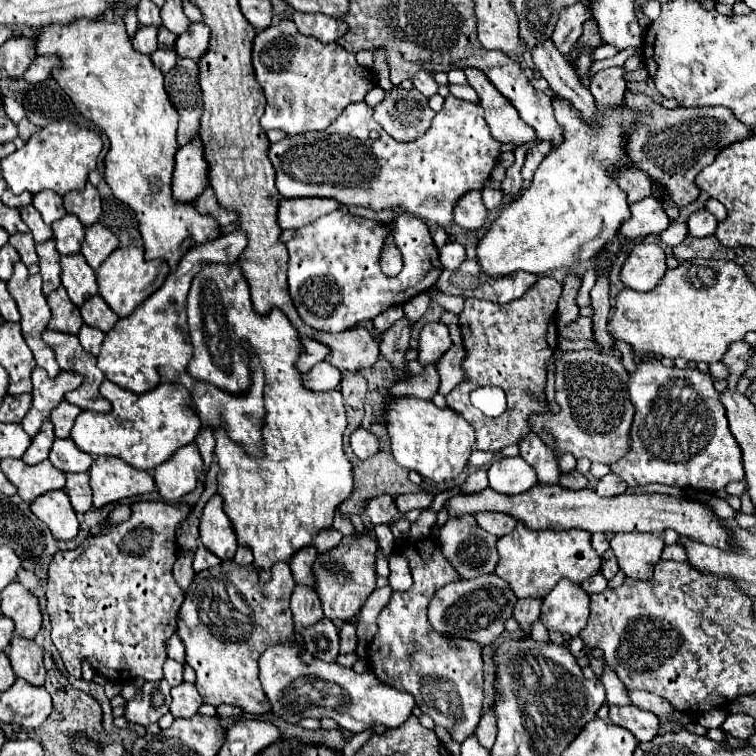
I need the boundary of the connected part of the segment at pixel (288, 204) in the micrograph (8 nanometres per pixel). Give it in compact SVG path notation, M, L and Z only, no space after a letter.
M281 199L279 201L279 227L281 229L301 229L317 217L341 209L341 203L331 199Z

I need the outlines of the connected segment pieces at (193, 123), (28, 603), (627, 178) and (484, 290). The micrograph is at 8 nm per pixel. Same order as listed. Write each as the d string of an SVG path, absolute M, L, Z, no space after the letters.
M179 59L177 65L165 73L165 91L171 105L179 113L177 145L183 147L199 137L199 119L203 113L199 69L193 59Z
M19 581L9 583L1 591L1 613L15 621L17 635L25 639L33 639L43 623L39 599Z
M629 167L629 169L623 169L619 175L617 175L617 183L621 185L621 189L627 191L627 201L629 203L635 203L639 199L645 199L651 195L651 181L649 177L645 177L645 173L641 173L641 169L637 167Z
M467 259L453 273L445 269L437 279L437 287L447 295L487 299L493 303L509 303L521 297L535 281L537 275L525 271L511 273L509 277L491 279L487 277L487 273L481 269L477 261Z

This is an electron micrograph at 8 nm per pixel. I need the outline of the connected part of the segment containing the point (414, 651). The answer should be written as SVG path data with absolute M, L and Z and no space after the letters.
M423 539L423 541L411 541L411 547L399 547L399 555L403 555L409 561L411 573L413 573L413 587L405 593L393 591L389 603L381 609L377 617L377 635L373 637L369 645L369 665L371 671L385 681L387 685L393 685L397 689L409 691L423 713L427 713L435 723L443 725L455 741L463 741L467 735L471 735L481 719L481 707L483 707L483 659L481 659L481 647L477 641L465 641L463 637L445 637L443 633L433 633L429 629L427 619L427 607L433 599L433 593L457 579L461 579L459 573L455 573L453 565L445 561L445 555L441 553L441 547L435 541Z

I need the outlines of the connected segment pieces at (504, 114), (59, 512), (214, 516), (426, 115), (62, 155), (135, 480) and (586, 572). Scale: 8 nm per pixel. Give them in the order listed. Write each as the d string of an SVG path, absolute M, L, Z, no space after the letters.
M469 67L465 69L465 75L469 85L477 91L479 103L485 109L485 121L491 129L491 135L499 143L521 147L537 139L537 133L533 133L533 129L529 129L529 125L519 119L517 109L493 87L493 83L479 69Z
M65 491L43 493L35 501L31 501L29 507L35 513L35 517L51 529L55 539L69 541L77 535L77 531L79 531L77 515L75 515Z
M213 495L201 515L201 543L219 559L231 559L237 551L237 537L233 537L233 525L223 511L223 497Z
M393 87L385 91L385 99L375 107L375 121L397 141L413 141L421 137L433 119L427 97L413 89Z
M55 121L33 133L21 149L1 159L1 177L7 181L13 193L29 191L35 195L39 191L51 189L63 197L69 191L79 191L85 187L87 175L95 169L101 149L103 141L95 131L81 129L75 123Z
M101 455L93 461L89 477L93 489L93 505L97 509L113 501L151 493L155 489L155 481L147 471L131 469L125 461L109 455Z
M523 521L517 523L515 531L497 541L499 563L495 573L509 581L515 595L523 597L545 597L559 579L567 577L573 583L583 583L589 575L599 571L601 557L591 545L591 533L583 529L571 531L531 531Z

